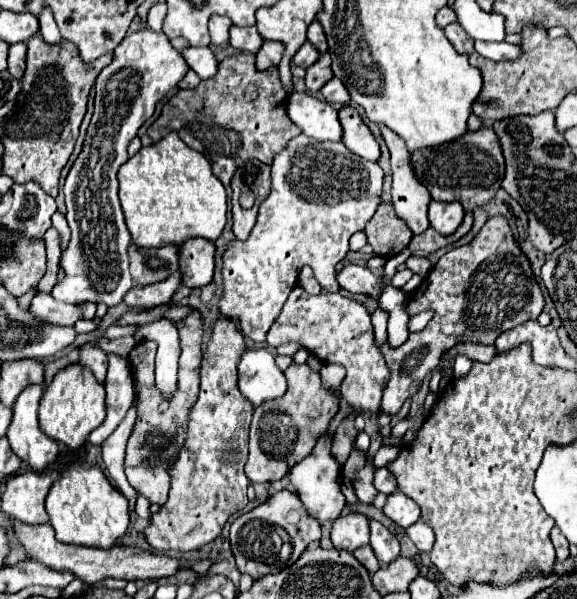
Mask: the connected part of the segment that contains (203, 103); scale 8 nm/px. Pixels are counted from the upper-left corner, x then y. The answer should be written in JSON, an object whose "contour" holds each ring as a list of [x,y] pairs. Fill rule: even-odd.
{"contour":[[[237,53],[225,57],[211,79],[201,81],[195,89],[177,91],[163,107],[163,115],[149,127],[147,135],[153,141],[159,141],[169,129],[175,131],[191,149],[203,153],[211,161],[213,173],[225,187],[229,187],[239,163],[245,159],[271,163],[287,141],[301,133],[289,121],[285,101],[287,91],[283,89],[277,67],[257,71],[253,53]],[[235,133],[239,139],[233,139]]]}

